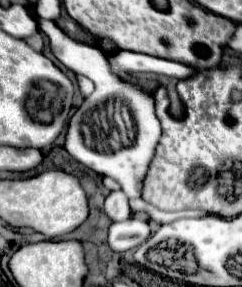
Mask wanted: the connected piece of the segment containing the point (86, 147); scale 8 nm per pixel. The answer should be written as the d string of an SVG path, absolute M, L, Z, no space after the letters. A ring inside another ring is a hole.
M37 18L37 20L39 20L39 30L49 38L55 58L61 60L75 74L87 76L95 84L95 92L83 100L83 104L79 106L79 110L73 114L73 118L69 122L65 150L77 162L91 168L93 172L117 180L121 190L129 198L139 198L141 190L143 190L143 180L149 170L149 162L153 160L157 142L161 138L161 126L155 116L153 96L143 92L139 86L123 82L115 74L111 74L111 66L109 66L107 56L101 48L89 46L83 42L75 42L63 30L59 30L57 24L51 20L43 20L43 18ZM109 110L125 114L123 126L119 126L119 124L113 124L113 126L107 124L107 128L101 126L101 118L105 114L109 114Z

